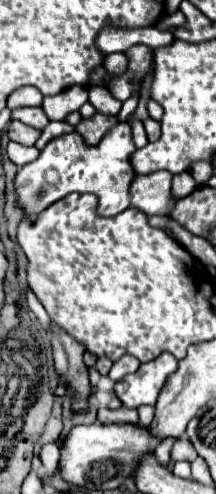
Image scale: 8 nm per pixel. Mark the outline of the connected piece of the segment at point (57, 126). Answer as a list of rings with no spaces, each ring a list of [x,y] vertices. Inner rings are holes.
[[[51,121],[51,123],[47,123],[45,129],[41,131],[41,137],[37,139],[35,147],[37,147],[37,149],[43,149],[51,139],[55,139],[55,137],[59,137],[59,135],[65,135],[65,133],[71,133],[71,131],[73,131],[73,127],[71,127],[69,123],[65,123],[65,121]]]

